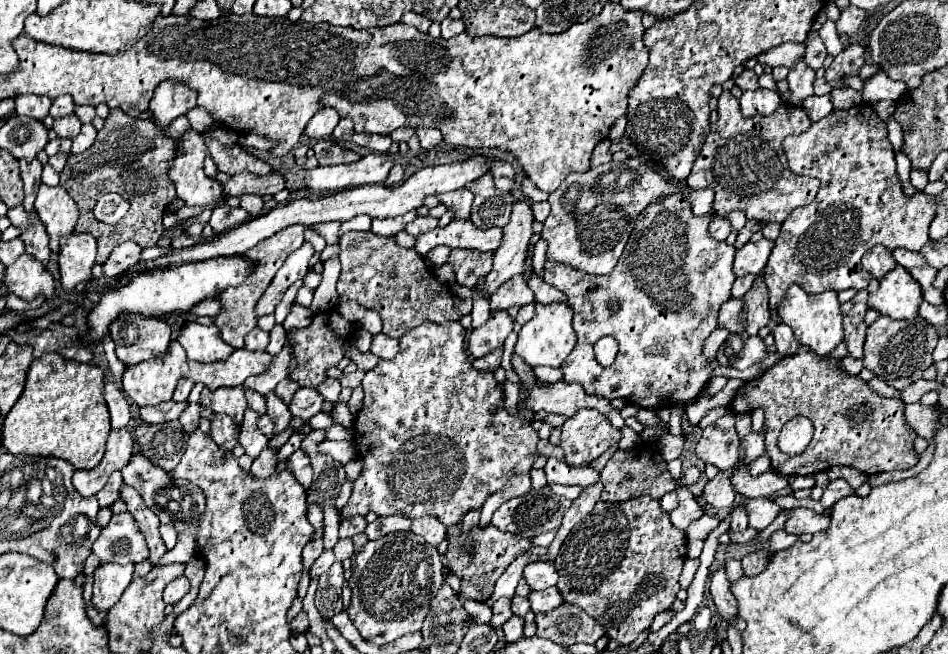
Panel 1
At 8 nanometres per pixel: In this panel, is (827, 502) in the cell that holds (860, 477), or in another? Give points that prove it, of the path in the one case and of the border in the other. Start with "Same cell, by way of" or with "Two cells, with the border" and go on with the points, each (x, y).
Two cells, with the border (831, 481), (843, 478), (844, 480), (846, 480), (846, 482), (848, 482), (848, 484), (850, 484), (850, 486), (855, 491)

